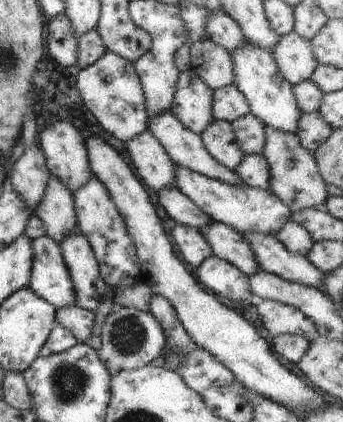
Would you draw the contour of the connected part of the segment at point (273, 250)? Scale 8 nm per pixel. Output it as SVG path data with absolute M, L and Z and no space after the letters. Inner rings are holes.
M249 232L242 235L250 245L255 261L261 269L307 287L317 288L324 280L321 273L306 256L292 254L274 236L261 232Z

